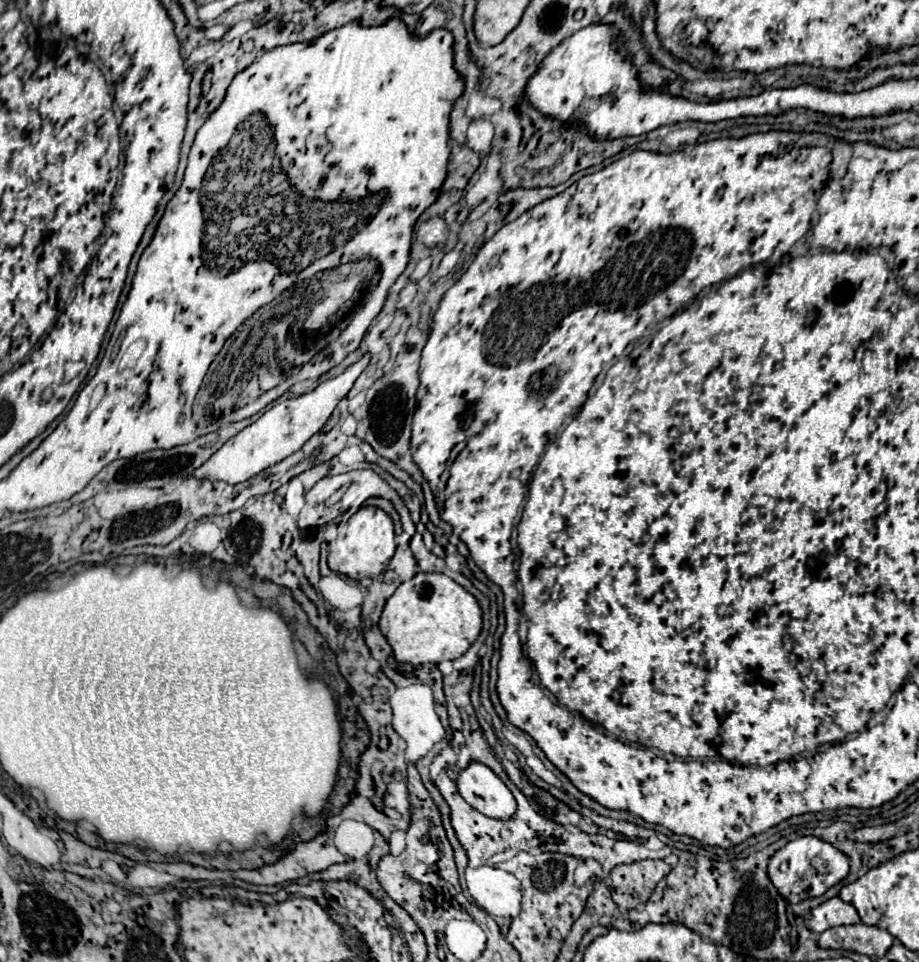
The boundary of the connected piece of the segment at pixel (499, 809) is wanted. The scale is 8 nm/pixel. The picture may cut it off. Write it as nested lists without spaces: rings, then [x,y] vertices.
[[[472,761],[472,765],[462,769],[454,781],[462,799],[476,811],[494,819],[508,819],[514,815],[516,801],[510,789],[486,765]]]

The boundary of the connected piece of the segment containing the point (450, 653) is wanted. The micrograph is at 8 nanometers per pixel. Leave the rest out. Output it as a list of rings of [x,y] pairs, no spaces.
[[[418,573],[402,583],[386,601],[378,625],[398,663],[440,663],[454,661],[468,651],[482,629],[482,611],[478,601],[450,577]]]

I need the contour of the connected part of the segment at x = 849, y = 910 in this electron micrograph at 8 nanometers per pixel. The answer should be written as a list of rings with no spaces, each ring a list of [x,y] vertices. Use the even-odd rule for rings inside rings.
[[[832,897],[830,901],[812,909],[810,915],[804,919],[804,923],[812,933],[822,933],[830,927],[860,923],[860,917],[850,903],[844,903],[840,897]]]

